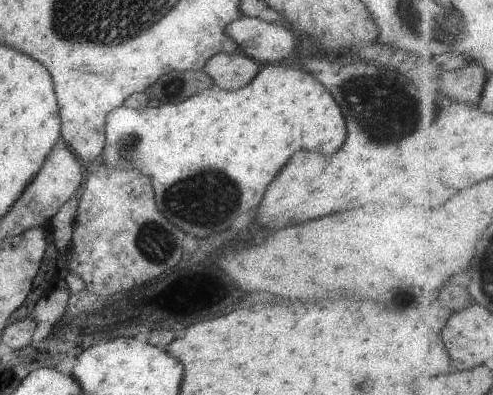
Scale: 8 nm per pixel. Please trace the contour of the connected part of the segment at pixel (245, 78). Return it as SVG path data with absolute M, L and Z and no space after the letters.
M237 51L212 55L200 71L208 75L216 87L233 91L247 85L258 74L259 69L260 63Z

